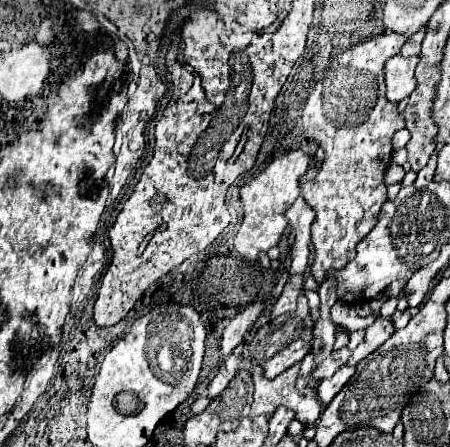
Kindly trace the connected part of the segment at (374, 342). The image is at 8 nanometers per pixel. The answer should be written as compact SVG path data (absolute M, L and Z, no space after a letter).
M377 317L371 327L365 329L365 343L361 343L349 357L347 365L357 365L361 359L371 355L375 349L379 349L391 335L395 333L393 319L391 317Z

